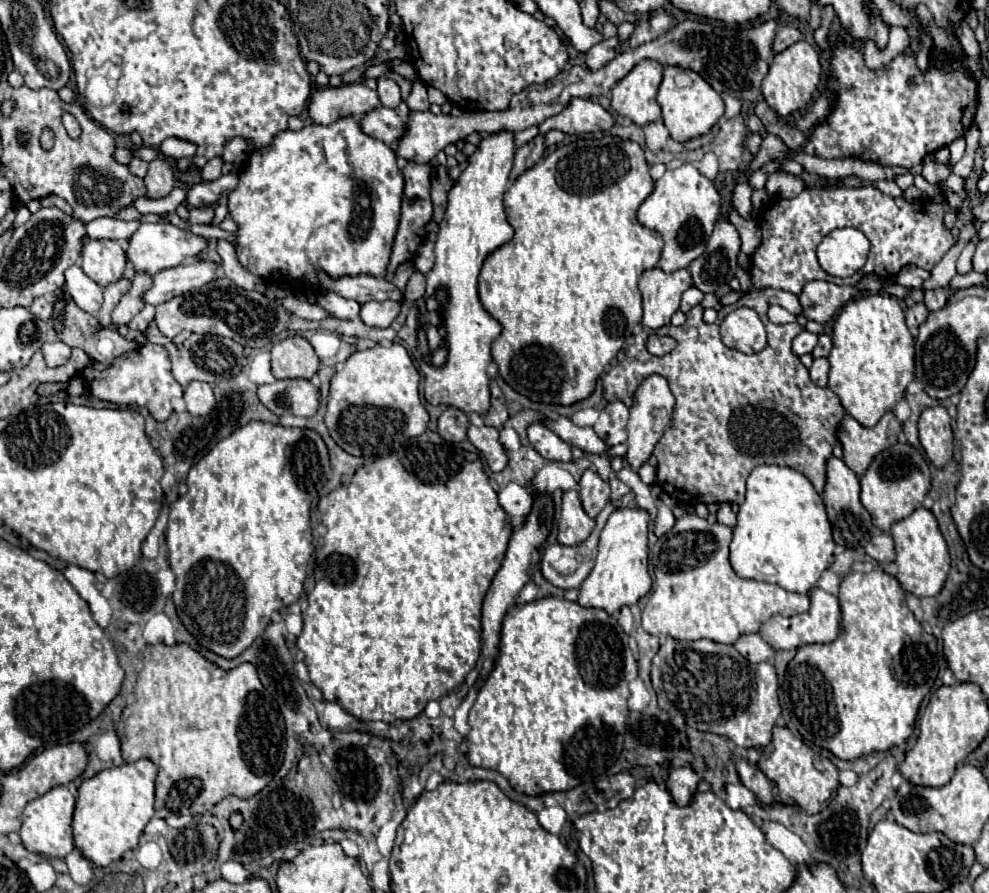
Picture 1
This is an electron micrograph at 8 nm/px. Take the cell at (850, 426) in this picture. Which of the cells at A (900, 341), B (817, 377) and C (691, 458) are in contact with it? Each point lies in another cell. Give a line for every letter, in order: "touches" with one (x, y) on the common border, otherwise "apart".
A: touches (867, 426)
B: apart
C: touches (838, 427)

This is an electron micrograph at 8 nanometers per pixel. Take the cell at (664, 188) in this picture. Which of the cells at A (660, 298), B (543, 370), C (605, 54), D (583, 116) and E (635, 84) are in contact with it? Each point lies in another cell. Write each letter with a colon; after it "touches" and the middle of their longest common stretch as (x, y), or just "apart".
A: touches (670, 272)
B: touches (647, 226)
C: apart
D: apart
E: apart

